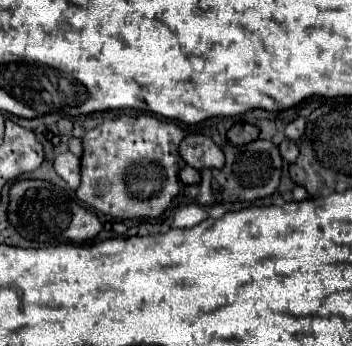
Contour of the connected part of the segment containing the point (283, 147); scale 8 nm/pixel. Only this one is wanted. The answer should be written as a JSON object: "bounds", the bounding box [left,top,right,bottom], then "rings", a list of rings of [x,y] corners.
{"bounds":[278,140,298,164],"rings":[[[284,140],[278,148],[280,148],[280,154],[282,154],[284,162],[288,162],[288,164],[296,162],[296,158],[298,158],[298,146],[292,140]]]}

